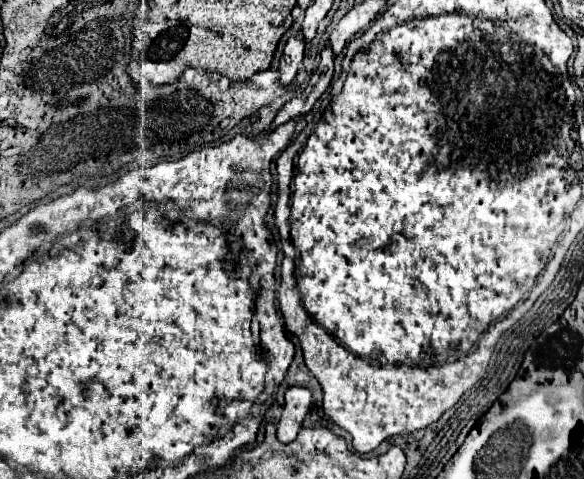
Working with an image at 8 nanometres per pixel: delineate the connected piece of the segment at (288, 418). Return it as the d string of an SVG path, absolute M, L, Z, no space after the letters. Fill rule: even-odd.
M293 386L285 392L285 408L283 408L281 422L277 426L277 438L283 444L295 440L297 432L301 430L303 418L309 412L309 406L311 406L311 392L307 388Z

